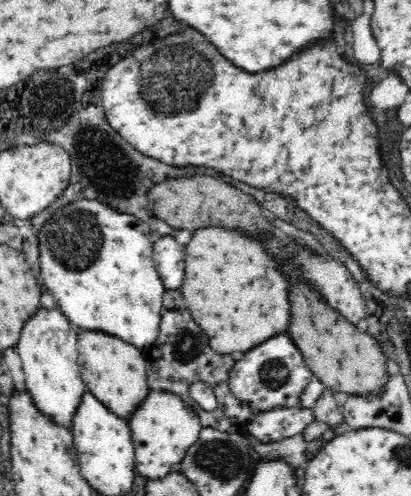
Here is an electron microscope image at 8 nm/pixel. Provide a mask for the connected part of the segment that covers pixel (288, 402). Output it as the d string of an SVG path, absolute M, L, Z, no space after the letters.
M286 333L238 355L228 371L227 381L232 396L248 406L251 416L258 416L260 412L270 412L276 408L302 408L300 396L313 378L301 352Z

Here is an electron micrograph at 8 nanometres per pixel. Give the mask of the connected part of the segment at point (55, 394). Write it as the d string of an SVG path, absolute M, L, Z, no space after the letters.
M58 306L54 310L41 309L32 317L22 328L15 346L22 361L25 391L30 395L33 405L56 426L71 429L74 414L87 392L76 358L78 331L64 318Z

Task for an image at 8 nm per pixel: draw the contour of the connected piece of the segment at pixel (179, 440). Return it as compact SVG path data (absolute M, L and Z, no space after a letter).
M151 391L130 416L128 424L135 448L136 470L147 480L160 480L177 470L203 428L199 415L184 399L169 392Z

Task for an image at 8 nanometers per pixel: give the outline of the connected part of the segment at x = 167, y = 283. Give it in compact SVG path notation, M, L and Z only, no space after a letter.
M172 236L161 237L153 244L153 259L164 288L180 288L184 280L184 246Z

